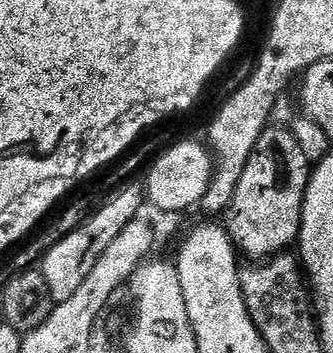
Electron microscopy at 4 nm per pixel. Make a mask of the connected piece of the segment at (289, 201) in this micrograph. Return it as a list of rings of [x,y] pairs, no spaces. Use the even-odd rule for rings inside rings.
[[[268,127],[264,130],[257,140],[255,153],[248,159],[240,182],[233,190],[235,198],[225,220],[231,244],[242,256],[244,253],[255,260],[252,262],[259,263],[290,250],[287,248],[298,242],[303,198],[307,196],[307,184],[311,181],[312,172],[312,166],[295,134],[288,128]]]

